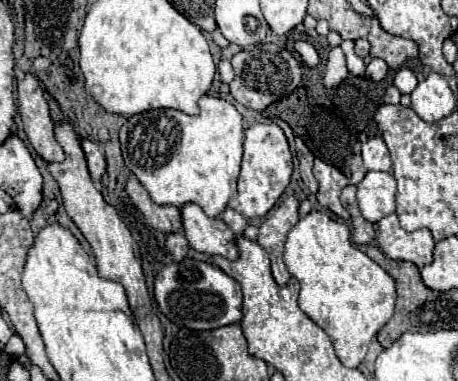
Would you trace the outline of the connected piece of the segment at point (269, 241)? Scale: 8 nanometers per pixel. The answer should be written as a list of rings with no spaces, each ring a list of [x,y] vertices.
[[[286,196],[262,222],[258,244],[268,252],[272,260],[272,276],[276,284],[284,286],[290,280],[290,272],[282,260],[282,248],[288,230],[298,222],[298,200],[294,196]]]

